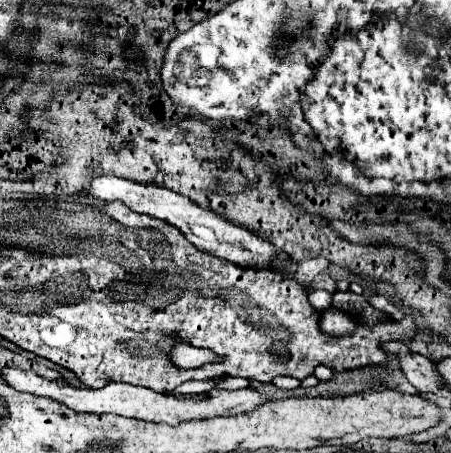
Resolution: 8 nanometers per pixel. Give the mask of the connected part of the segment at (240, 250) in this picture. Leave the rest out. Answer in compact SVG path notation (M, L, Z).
M108 173L108 175L96 177L90 185L86 185L84 193L92 195L96 199L102 199L102 201L122 201L124 205L128 205L136 213L144 213L144 215L162 219L162 221L178 227L184 233L184 237L190 243L194 243L198 249L212 253L220 259L228 259L228 261L234 261L238 265L270 265L276 257L280 257L284 263L288 263L288 255L282 253L280 249L276 249L272 243L260 239L258 235L252 235L248 229L242 229L238 225L228 223L226 219L222 219L214 211L202 209L194 201L190 201L188 197L172 193L170 189L156 187L156 185L130 183L128 179L120 179L120 177Z

